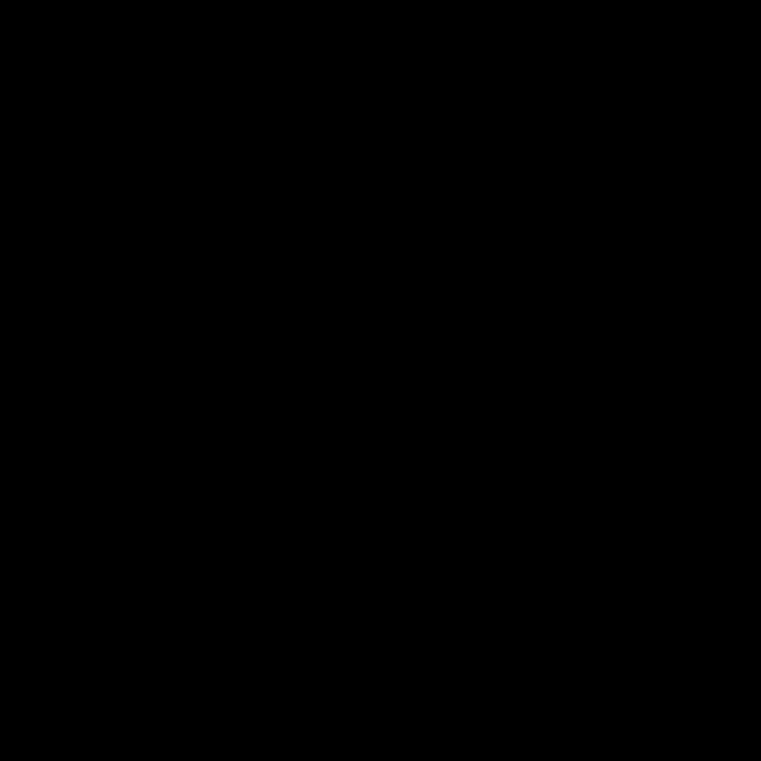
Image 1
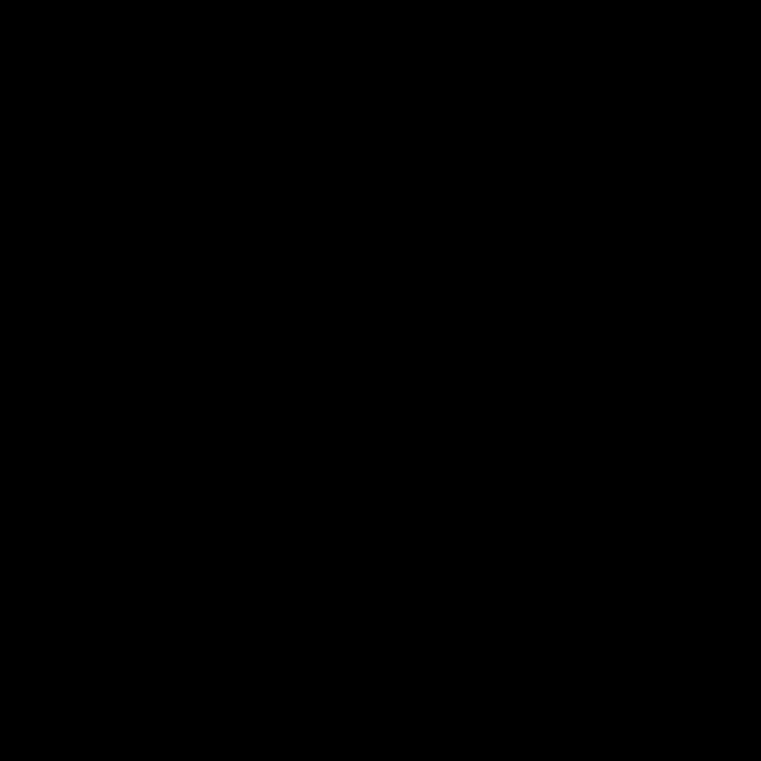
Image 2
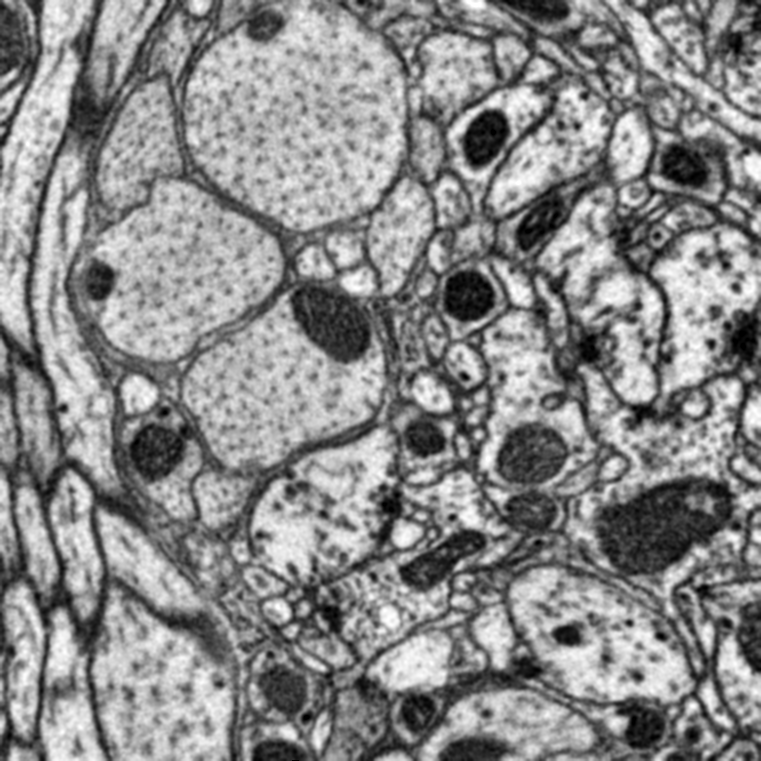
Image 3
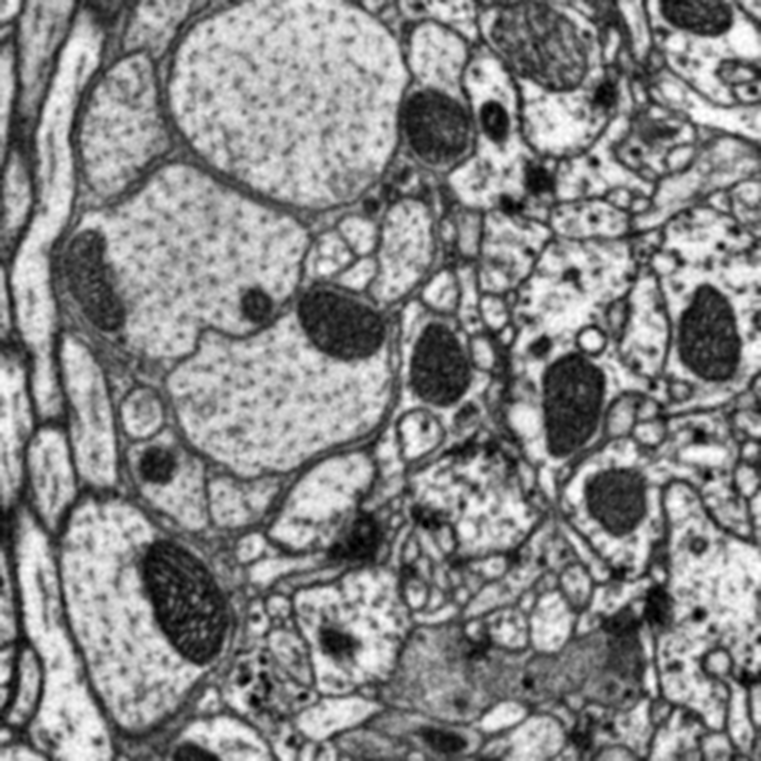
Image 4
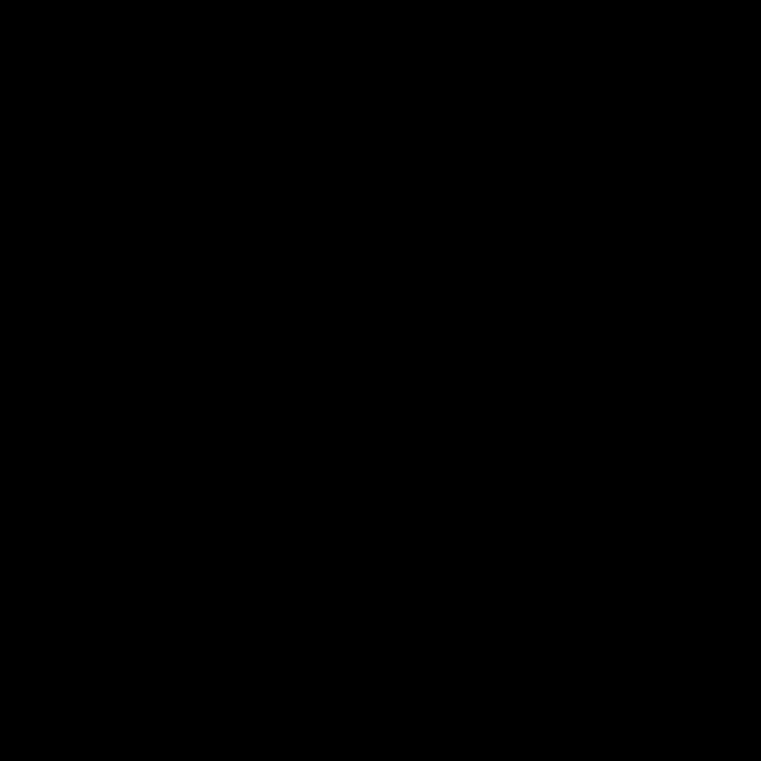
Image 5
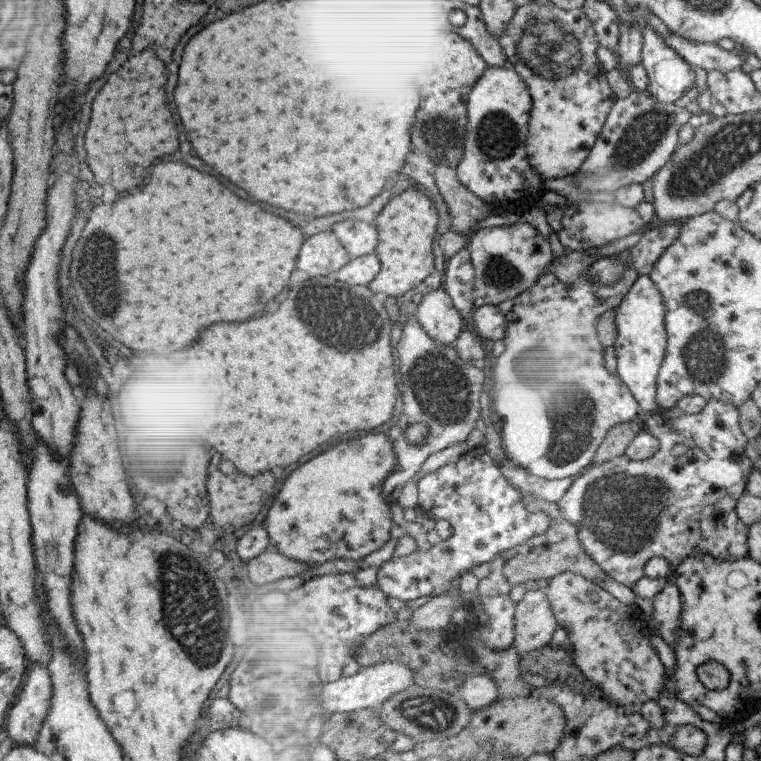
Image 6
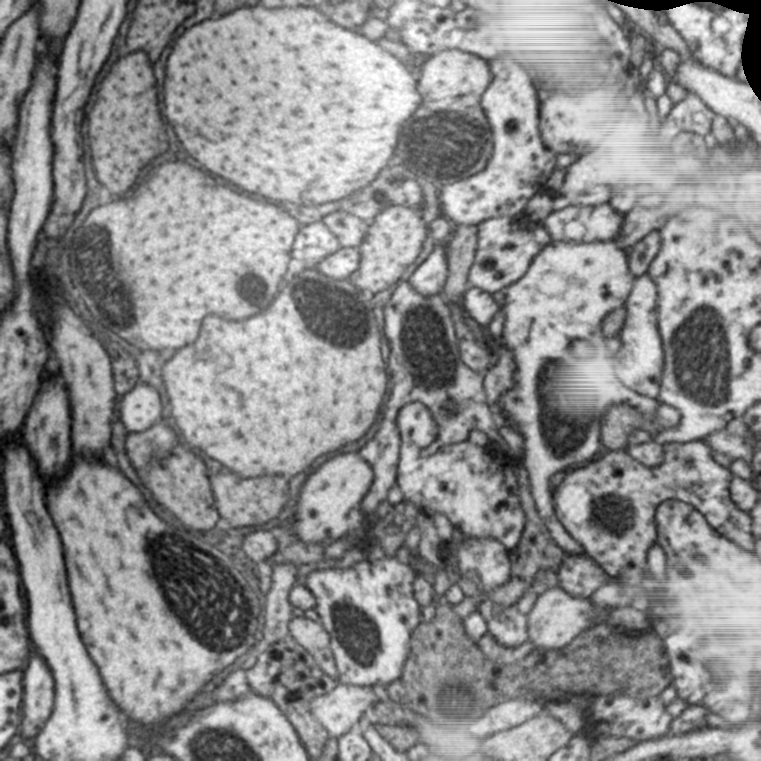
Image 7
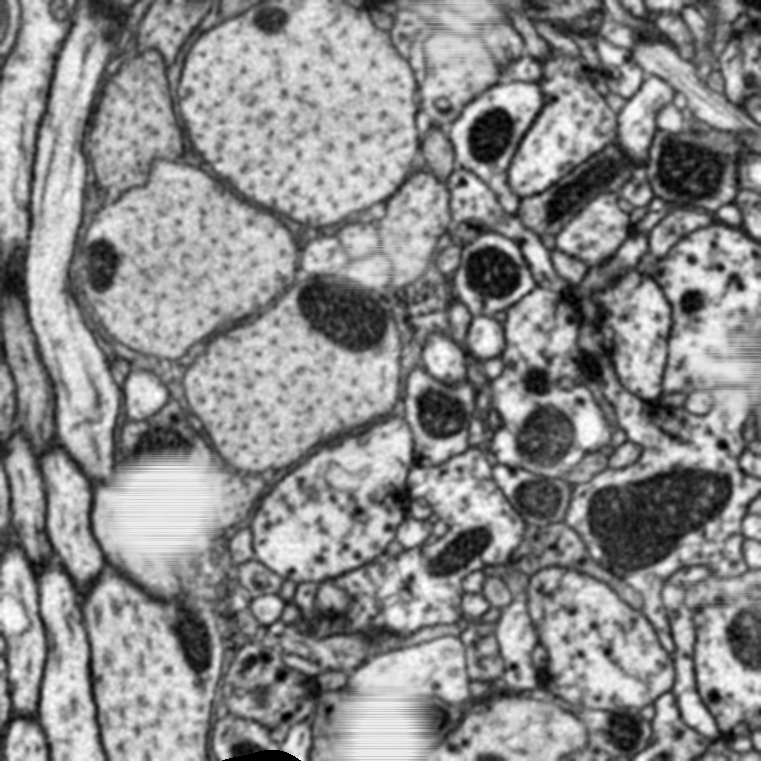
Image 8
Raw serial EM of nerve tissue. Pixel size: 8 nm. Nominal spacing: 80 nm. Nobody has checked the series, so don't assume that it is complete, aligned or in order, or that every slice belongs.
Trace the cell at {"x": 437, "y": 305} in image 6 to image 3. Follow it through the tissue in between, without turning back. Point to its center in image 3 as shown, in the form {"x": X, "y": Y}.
{"x": 430, "y": 392}

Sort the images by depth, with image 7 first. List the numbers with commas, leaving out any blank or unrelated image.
7, 4, 6, 8, 3

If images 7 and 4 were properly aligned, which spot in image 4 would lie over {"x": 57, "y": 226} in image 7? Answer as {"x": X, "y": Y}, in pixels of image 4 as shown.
{"x": 42, "y": 231}

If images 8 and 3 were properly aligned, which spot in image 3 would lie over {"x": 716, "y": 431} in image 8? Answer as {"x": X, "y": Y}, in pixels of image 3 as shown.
{"x": 710, "y": 434}

